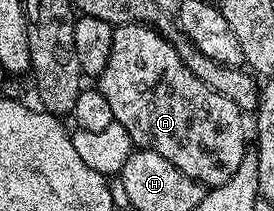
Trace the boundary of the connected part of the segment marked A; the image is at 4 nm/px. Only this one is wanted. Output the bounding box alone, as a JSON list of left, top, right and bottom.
[96,25,248,187]

